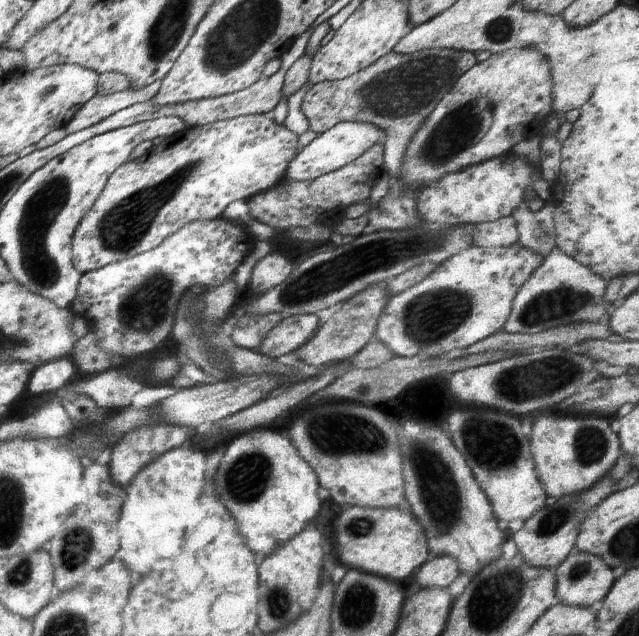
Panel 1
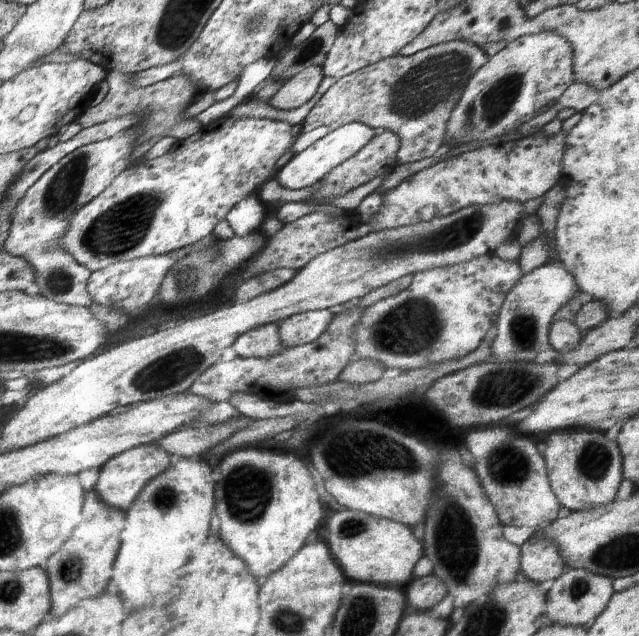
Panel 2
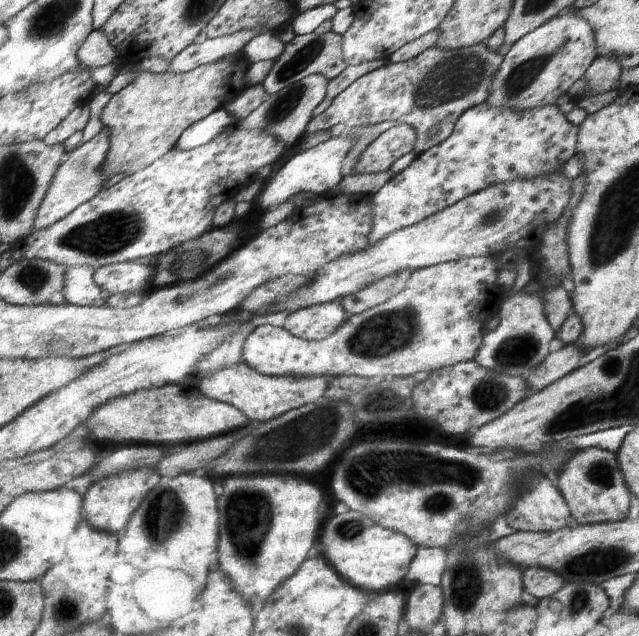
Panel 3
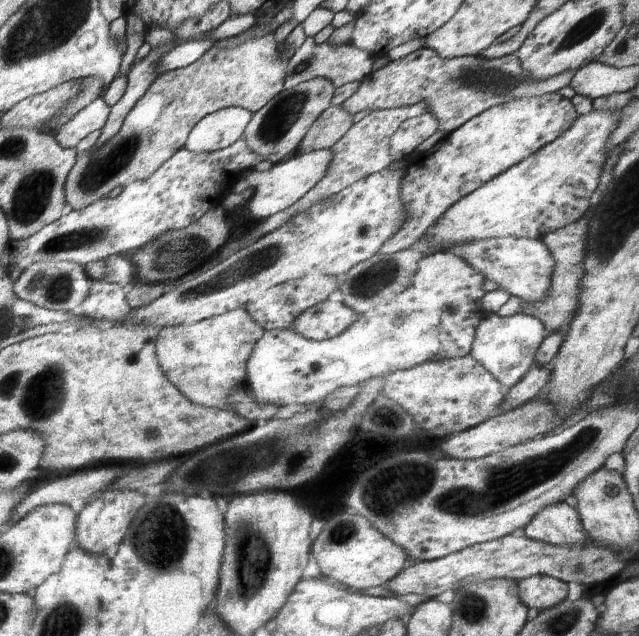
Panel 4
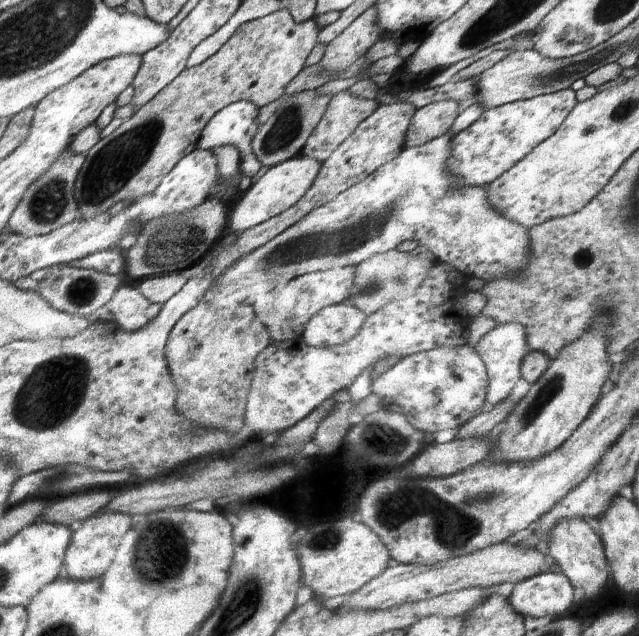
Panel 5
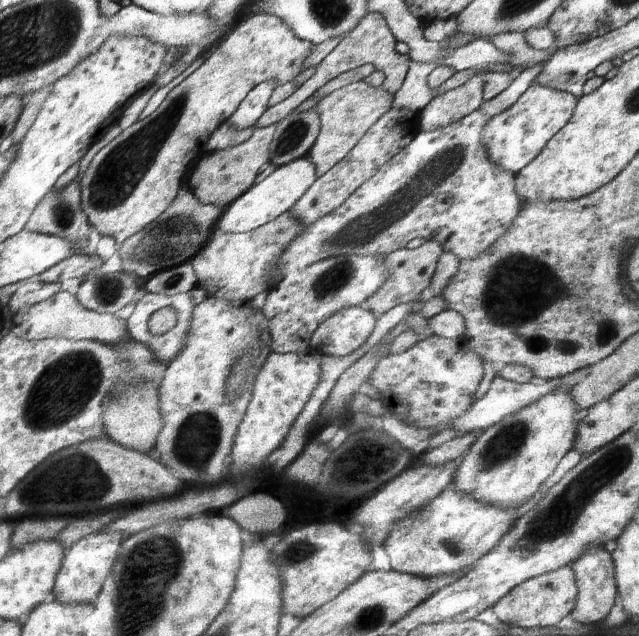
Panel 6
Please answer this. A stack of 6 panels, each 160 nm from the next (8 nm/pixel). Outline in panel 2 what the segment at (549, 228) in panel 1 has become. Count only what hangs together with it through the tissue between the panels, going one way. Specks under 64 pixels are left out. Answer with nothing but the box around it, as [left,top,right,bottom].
[517,232,555,275]

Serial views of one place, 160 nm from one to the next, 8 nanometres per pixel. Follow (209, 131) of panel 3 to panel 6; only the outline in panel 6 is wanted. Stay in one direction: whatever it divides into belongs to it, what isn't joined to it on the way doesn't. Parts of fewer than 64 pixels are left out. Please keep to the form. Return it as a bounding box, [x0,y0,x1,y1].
[227,80,276,128]

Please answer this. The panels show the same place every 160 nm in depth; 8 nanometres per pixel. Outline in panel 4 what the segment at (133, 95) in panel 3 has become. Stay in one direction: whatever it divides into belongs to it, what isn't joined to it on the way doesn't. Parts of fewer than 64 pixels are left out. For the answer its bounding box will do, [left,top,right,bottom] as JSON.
[67,33,287,211]

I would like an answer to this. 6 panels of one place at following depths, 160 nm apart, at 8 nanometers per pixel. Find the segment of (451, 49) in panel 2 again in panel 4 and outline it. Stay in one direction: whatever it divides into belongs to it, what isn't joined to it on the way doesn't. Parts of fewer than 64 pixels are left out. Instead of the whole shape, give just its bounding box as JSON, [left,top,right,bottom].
[341,46,575,135]

